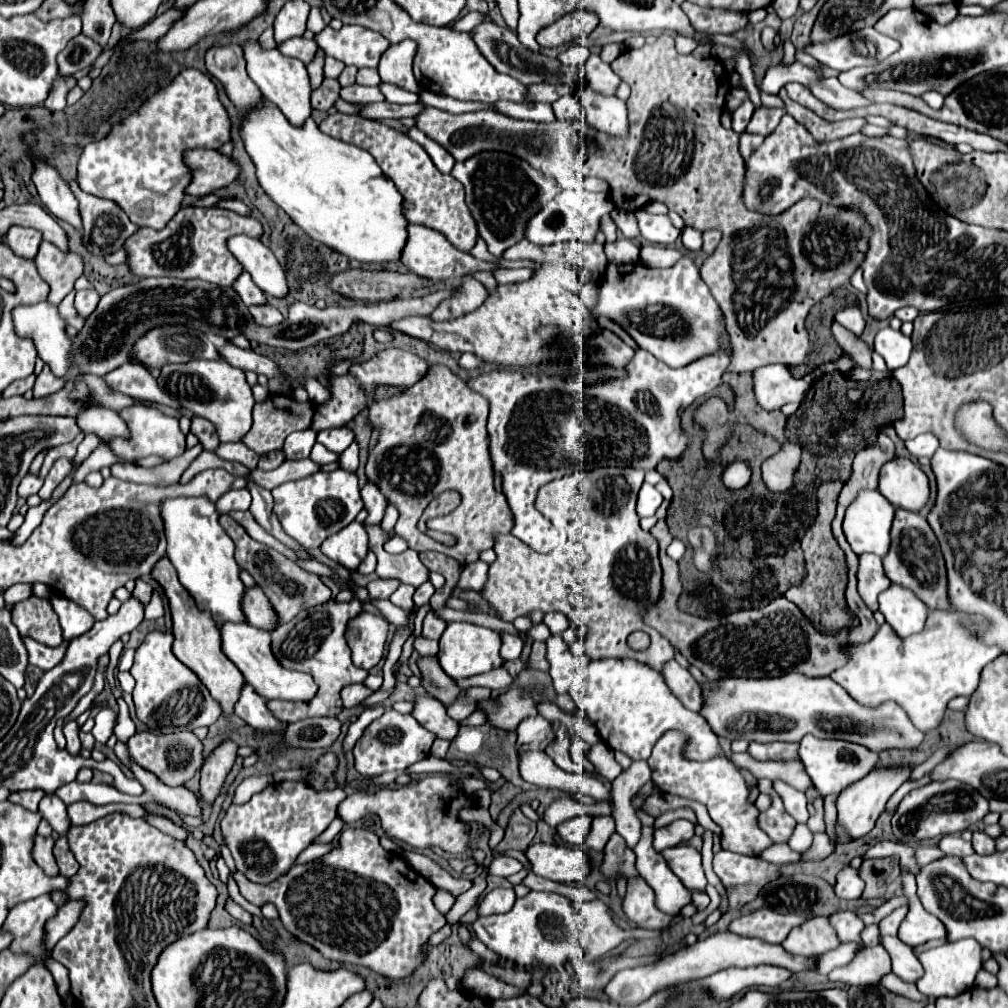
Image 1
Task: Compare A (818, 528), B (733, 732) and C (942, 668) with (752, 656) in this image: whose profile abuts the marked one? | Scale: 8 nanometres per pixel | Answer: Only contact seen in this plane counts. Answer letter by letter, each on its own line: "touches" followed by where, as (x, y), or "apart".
A: touches (802, 612)
B: touches (769, 677)
C: touches (839, 666)

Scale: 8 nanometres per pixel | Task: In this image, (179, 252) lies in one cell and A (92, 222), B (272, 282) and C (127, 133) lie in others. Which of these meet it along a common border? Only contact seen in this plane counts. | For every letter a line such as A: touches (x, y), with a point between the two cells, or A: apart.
A: touches (129, 238)
B: touches (232, 253)
C: touches (165, 224)

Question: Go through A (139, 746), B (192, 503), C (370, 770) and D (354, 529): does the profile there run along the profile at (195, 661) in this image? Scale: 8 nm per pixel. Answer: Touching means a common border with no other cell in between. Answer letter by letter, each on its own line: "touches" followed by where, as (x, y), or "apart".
A: apart
B: touches (190, 593)
C: apart
D: apart

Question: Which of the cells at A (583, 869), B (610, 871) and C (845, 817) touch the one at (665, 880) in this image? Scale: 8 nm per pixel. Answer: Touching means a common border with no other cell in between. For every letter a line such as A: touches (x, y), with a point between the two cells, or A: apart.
A: apart
B: touches (635, 861)
C: apart

